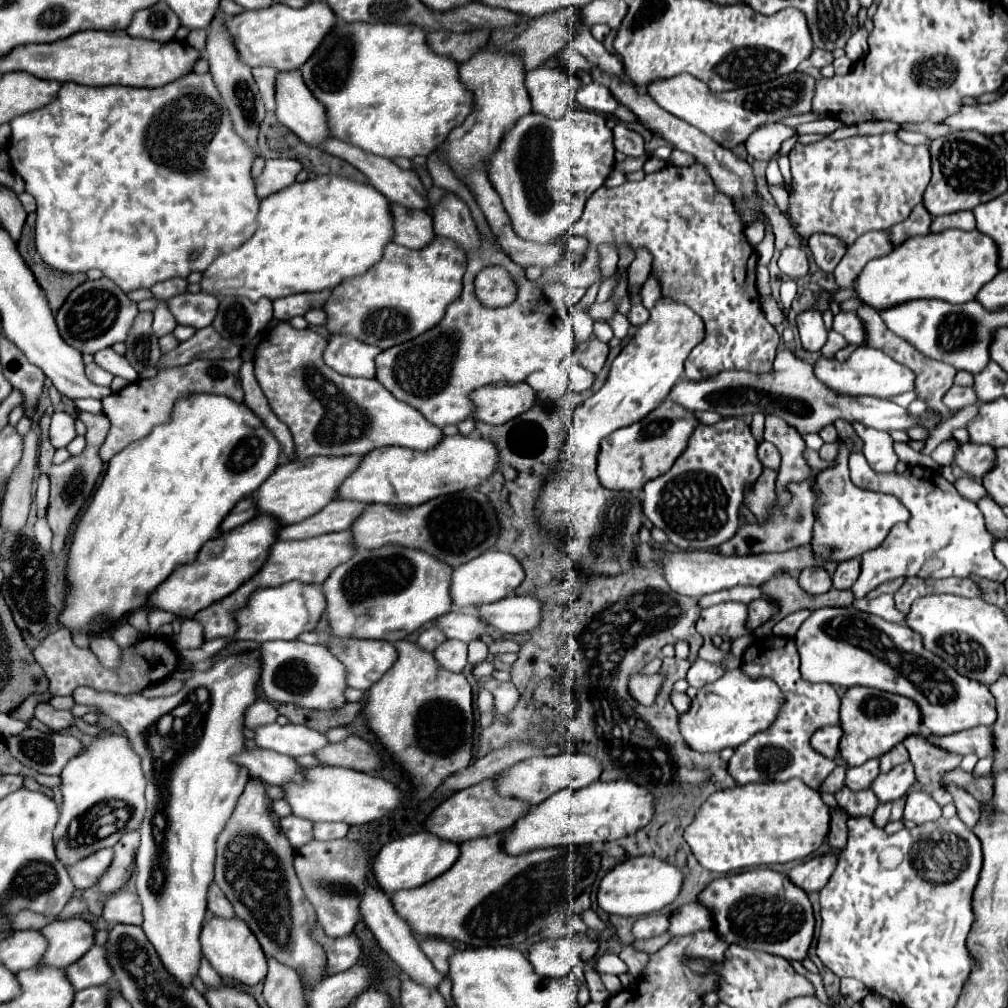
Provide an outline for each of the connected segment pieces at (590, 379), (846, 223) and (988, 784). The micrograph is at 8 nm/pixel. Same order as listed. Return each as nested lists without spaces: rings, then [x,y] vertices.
[[[576,365],[570,373],[570,391],[574,393],[580,393],[580,391],[586,391],[590,389],[594,383],[594,375],[590,375],[586,369],[582,369],[580,365]]]
[[[882,133],[870,137],[848,137],[842,141],[822,139],[818,143],[796,143],[790,151],[792,183],[788,197],[788,219],[794,223],[794,231],[808,239],[814,233],[828,233],[840,237],[846,245],[852,245],[860,235],[868,231],[888,229],[904,221],[910,211],[922,203],[924,187],[930,183],[930,151],[924,145],[906,145],[896,133]]]
[[[960,767],[948,771],[944,775],[944,779],[940,781],[942,785],[952,785],[956,783],[958,787],[964,787],[972,797],[976,797],[978,801],[986,803],[986,801],[992,801],[992,791],[994,791],[994,773],[988,773],[988,775],[974,775],[974,773],[966,773],[966,771],[960,771]]]

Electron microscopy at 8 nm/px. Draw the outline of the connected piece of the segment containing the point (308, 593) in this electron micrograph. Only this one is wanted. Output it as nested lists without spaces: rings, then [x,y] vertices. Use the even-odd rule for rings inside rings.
[[[288,581],[280,587],[258,589],[252,593],[248,607],[240,609],[236,615],[240,629],[234,639],[256,641],[256,643],[274,641],[274,639],[286,639],[286,641],[298,639],[300,633],[316,629],[316,625],[324,613],[324,607],[326,607],[326,599],[318,585]]]

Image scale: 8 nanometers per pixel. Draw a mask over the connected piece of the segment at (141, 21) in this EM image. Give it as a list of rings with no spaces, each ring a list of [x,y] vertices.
[[[160,1],[144,11],[138,11],[126,33],[140,39],[156,39],[160,43],[168,43],[174,39],[178,27],[180,21],[174,11],[164,1]]]

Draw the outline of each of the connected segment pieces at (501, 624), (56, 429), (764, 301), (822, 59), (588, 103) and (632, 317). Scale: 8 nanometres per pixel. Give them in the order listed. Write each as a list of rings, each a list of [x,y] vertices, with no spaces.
[[[512,595],[478,607],[482,619],[500,633],[528,633],[540,625],[542,601],[534,595]]]
[[[54,413],[52,415],[52,425],[50,425],[50,441],[56,449],[66,447],[72,439],[76,437],[74,431],[74,417],[68,413]]]
[[[761,296],[760,304],[764,316],[772,325],[776,326],[786,319],[783,310],[780,308],[778,302],[772,296]]]
[[[814,49],[812,51],[812,55],[810,55],[810,63],[814,65],[814,67],[824,67],[824,65],[830,65],[834,61],[834,57],[832,57],[832,53],[830,51],[824,51],[824,49]]]
[[[590,83],[576,91],[576,103],[582,109],[598,113],[614,113],[620,107],[620,103],[612,99],[612,91],[608,91],[608,87],[604,87],[602,83]]]
[[[632,303],[632,309],[628,311],[628,321],[630,321],[634,327],[638,327],[638,325],[642,325],[646,319],[648,319],[648,309],[646,309],[644,305],[640,305],[640,303]]]

